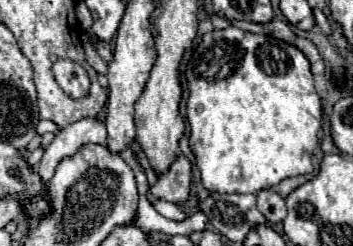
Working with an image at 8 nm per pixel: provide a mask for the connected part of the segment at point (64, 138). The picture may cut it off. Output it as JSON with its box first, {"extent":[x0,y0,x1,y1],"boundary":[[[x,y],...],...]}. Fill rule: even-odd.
{"extent":[36,120,106,184],"boundary":[[[80,120],[56,134],[52,144],[46,148],[40,164],[36,166],[36,174],[42,178],[42,184],[48,184],[58,168],[58,164],[74,156],[86,144],[104,144],[106,142],[106,128],[100,120]]]}

